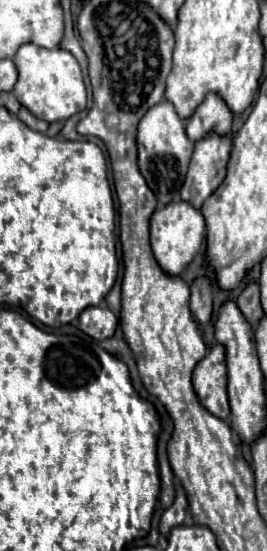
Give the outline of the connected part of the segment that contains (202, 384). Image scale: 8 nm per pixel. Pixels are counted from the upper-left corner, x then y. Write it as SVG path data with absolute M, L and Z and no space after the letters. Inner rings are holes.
M217 344L195 368L193 386L201 404L221 420L229 420L225 348Z

